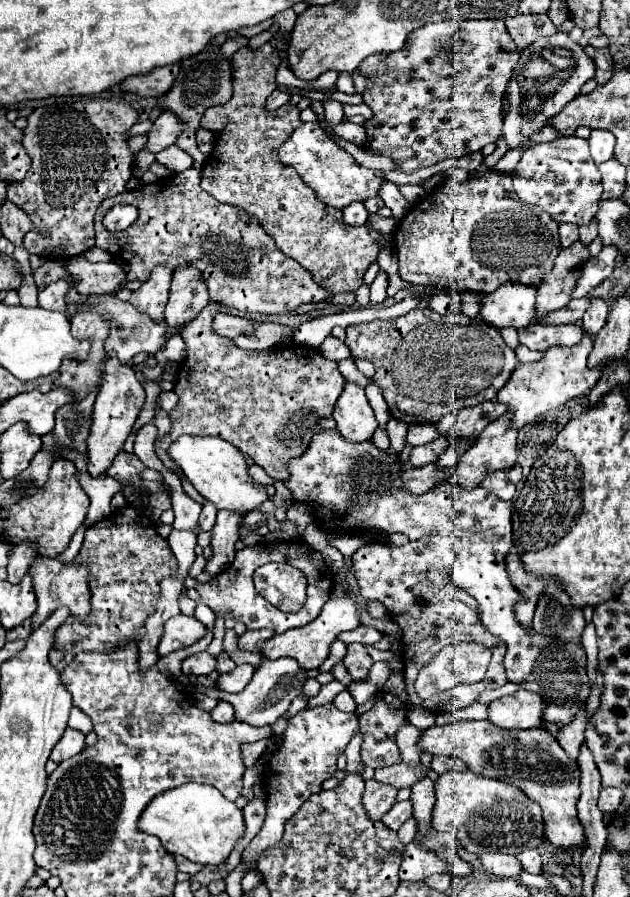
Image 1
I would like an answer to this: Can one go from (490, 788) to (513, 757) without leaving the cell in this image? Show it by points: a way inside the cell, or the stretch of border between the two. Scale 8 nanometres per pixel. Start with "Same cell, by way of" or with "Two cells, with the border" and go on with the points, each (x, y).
Two cells, with the border (466, 770), (473, 771), (473, 773), (483, 777), (498, 779), (503, 781), (503, 783), (514, 785), (516, 788), (521, 789), (531, 801)

